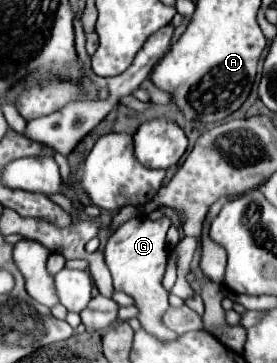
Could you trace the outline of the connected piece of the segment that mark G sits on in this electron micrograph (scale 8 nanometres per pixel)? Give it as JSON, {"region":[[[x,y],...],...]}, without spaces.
{"region":[[[141,216],[141,218],[127,220],[111,234],[103,252],[105,264],[113,276],[113,288],[117,292],[125,292],[135,300],[135,306],[141,310],[139,322],[143,324],[143,328],[165,342],[177,340],[177,334],[163,324],[163,314],[169,308],[169,292],[161,284],[167,268],[167,258],[169,258],[169,250],[165,242],[169,224],[171,224],[169,218],[149,220],[147,216]]]}

